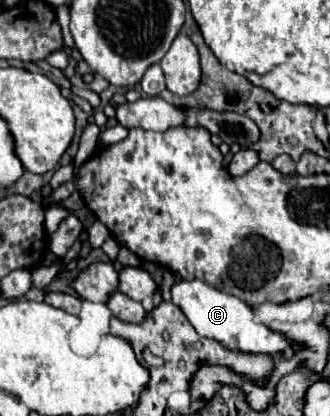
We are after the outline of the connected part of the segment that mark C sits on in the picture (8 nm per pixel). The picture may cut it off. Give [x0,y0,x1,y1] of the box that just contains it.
[171,280,293,358]

